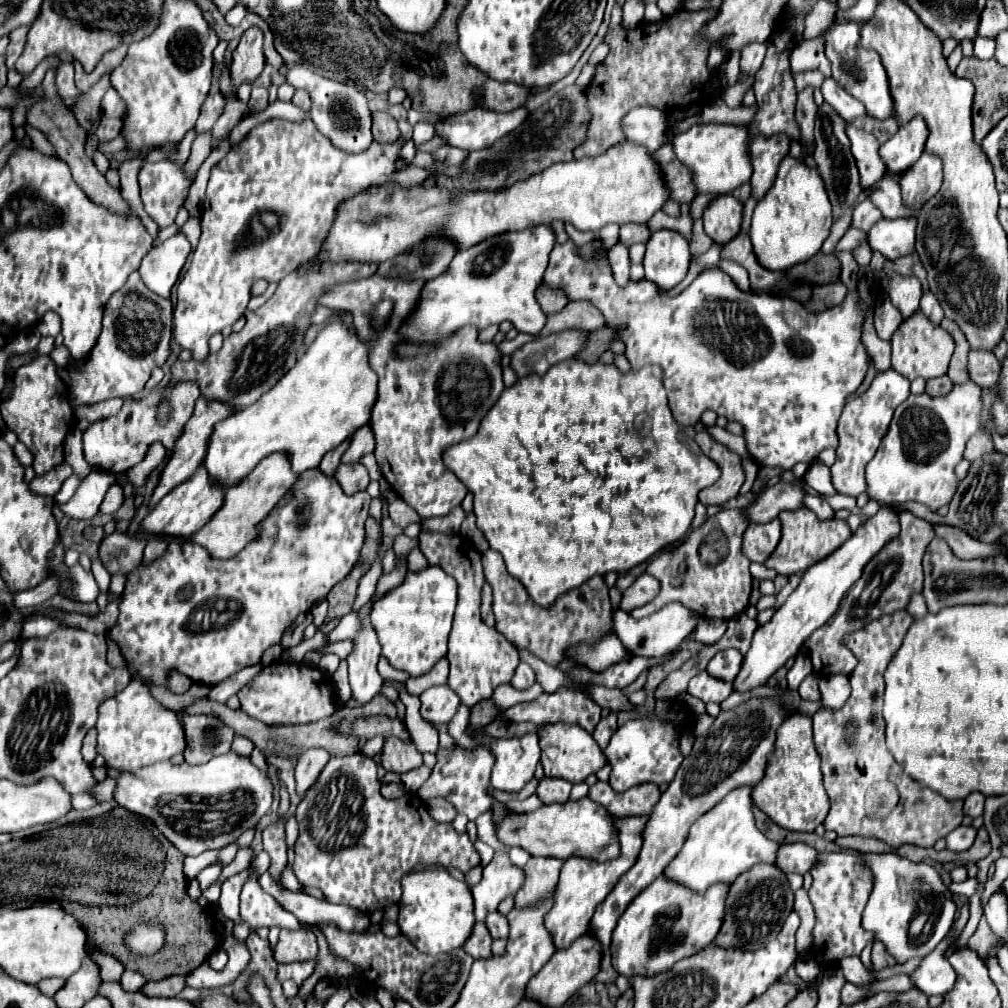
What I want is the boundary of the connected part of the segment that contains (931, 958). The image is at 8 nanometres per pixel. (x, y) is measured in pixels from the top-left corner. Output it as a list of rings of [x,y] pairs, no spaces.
[[[949,938],[941,940],[937,950],[933,950],[933,954],[925,956],[921,966],[911,974],[915,988],[923,990],[929,996],[935,996],[935,994],[943,996],[945,992],[949,992],[953,988],[953,984],[957,980],[953,966],[943,958],[943,952],[947,950],[949,944],[951,944]]]

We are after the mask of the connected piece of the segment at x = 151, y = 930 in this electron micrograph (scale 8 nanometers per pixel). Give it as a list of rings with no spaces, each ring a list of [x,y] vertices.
[[[141,924],[127,936],[127,946],[133,954],[155,954],[163,944],[163,928],[157,924]]]

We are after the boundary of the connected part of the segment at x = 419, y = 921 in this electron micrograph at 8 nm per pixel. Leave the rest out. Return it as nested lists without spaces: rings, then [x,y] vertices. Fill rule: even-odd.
[[[421,870],[409,872],[405,876],[403,896],[399,902],[399,928],[419,952],[425,954],[441,954],[451,952],[453,948],[461,948],[475,926],[475,908],[473,896],[465,882],[451,878],[445,870]]]

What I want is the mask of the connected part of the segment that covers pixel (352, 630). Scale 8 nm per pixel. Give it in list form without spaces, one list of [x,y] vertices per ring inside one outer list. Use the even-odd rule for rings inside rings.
[[[352,611],[345,615],[338,626],[328,633],[328,643],[353,639],[362,627],[359,614],[359,611]]]

